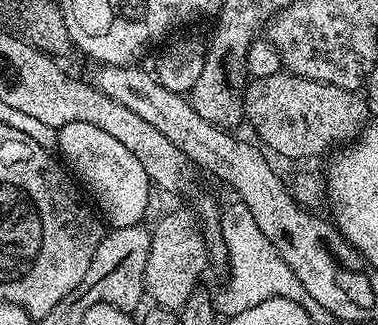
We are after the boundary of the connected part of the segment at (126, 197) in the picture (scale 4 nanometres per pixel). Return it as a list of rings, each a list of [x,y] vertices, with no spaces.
[[[76,122],[57,131],[56,149],[61,150],[60,157],[64,165],[78,179],[81,177],[85,181],[90,194],[88,197],[97,201],[96,209],[110,227],[135,226],[146,217],[151,205],[149,177],[147,172],[143,172],[143,164],[139,164],[139,160],[135,160],[135,156],[131,156],[131,152],[127,152],[127,148],[123,148],[123,144],[115,140],[115,136],[107,136],[107,132],[103,132],[103,128],[95,128],[95,124]]]

